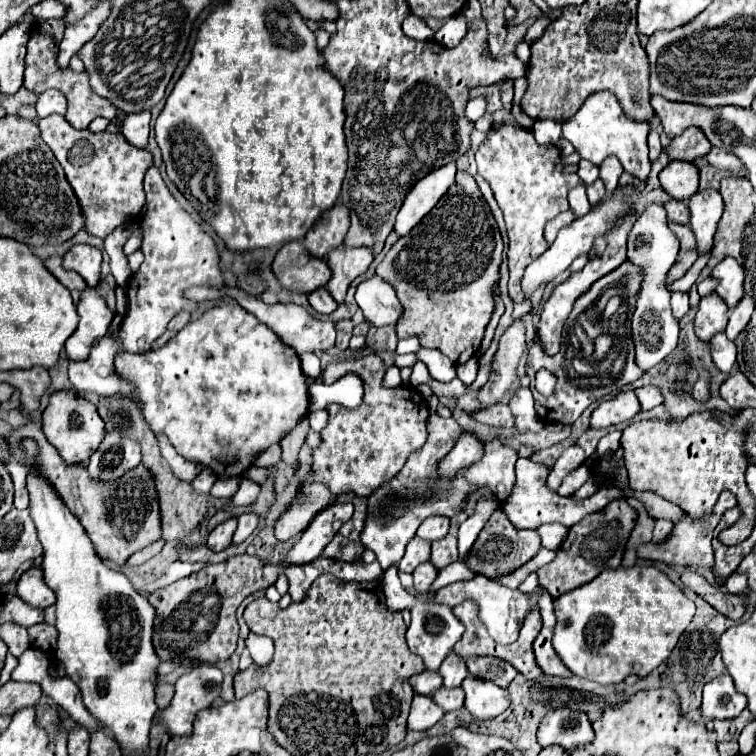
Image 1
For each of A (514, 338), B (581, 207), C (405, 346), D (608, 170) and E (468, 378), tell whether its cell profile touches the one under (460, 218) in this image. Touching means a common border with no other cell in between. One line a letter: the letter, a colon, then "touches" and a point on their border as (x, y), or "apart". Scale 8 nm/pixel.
A: apart
B: apart
C: touches (413, 336)
D: apart
E: touches (467, 360)

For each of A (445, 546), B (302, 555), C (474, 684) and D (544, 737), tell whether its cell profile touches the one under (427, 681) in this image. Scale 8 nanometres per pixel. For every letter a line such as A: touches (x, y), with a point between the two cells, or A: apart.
A: apart
B: apart
C: apart
D: apart

